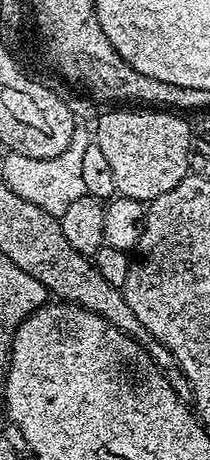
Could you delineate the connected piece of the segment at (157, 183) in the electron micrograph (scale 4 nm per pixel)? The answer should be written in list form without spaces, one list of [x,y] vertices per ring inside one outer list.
[[[117,107],[114,113],[105,113],[97,121],[97,137],[95,133],[95,144],[103,151],[103,155],[107,155],[107,163],[111,163],[111,171],[115,175],[115,183],[117,184],[117,193],[122,197],[130,197],[142,203],[154,201],[159,195],[163,195],[167,191],[171,191],[184,177],[190,176],[189,159],[191,156],[191,148],[189,149],[189,141],[191,145],[191,125],[184,121],[184,116],[178,115],[173,111],[137,111],[141,113],[132,113],[132,108]]]

